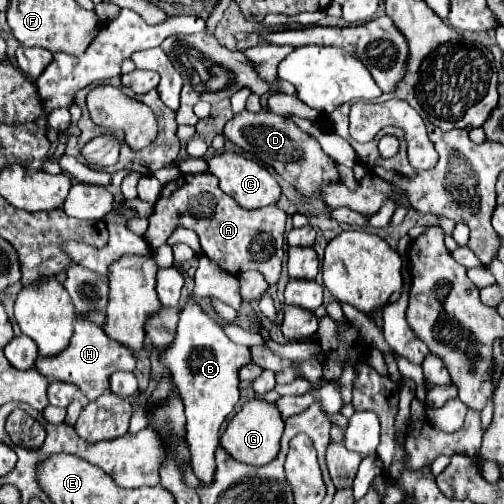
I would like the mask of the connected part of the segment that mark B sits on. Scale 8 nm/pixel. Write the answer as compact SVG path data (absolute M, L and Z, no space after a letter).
M188 304L180 314L176 340L160 354L160 362L170 370L186 406L186 440L190 446L192 470L196 478L200 478L202 486L210 486L216 470L214 452L220 444L218 432L222 422L234 412L234 406L240 400L238 372L250 362L250 350L246 346L234 344L224 334L222 326L206 316L198 304Z

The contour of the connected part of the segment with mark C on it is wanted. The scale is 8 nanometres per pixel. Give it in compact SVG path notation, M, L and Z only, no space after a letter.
M222 152L222 154L216 154L212 158L206 158L206 162L208 162L208 172L218 178L220 188L228 196L232 196L242 208L252 210L252 208L264 208L264 206L278 202L280 184L262 164L258 164L250 158L244 158L242 154L236 154L236 152Z

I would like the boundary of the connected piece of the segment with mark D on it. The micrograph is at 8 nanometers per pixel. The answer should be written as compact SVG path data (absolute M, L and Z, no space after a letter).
M244 110L236 114L230 122L226 122L224 136L230 142L234 142L240 150L254 156L258 162L274 168L284 180L294 184L304 196L320 198L318 194L320 186L330 180L338 180L338 170L334 166L334 160L324 154L318 140L302 132L292 120L280 114L270 114L270 110L260 110L260 112Z

